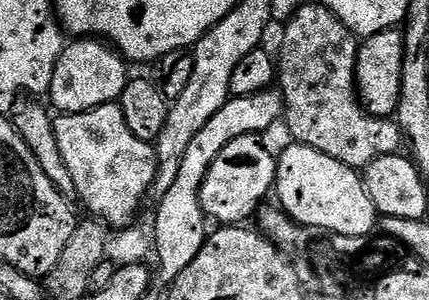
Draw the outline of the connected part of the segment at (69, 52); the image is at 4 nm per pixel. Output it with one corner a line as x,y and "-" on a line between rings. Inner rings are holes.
96,37
73,38
58,57
47,98
52,98
51,106
62,115
86,113
90,109
98,109
98,105
115,103
128,84
128,67
129,60
107,42

